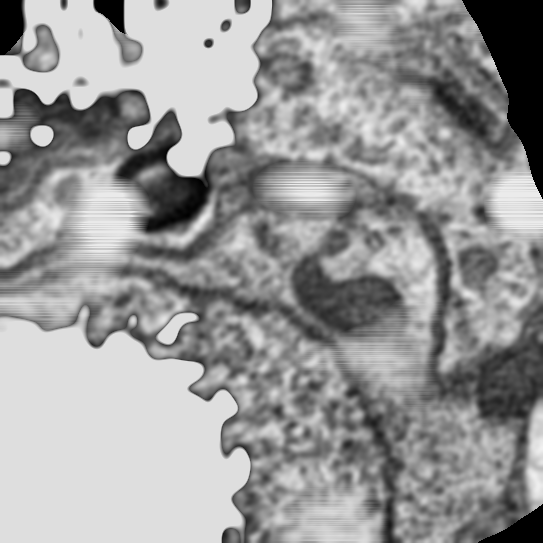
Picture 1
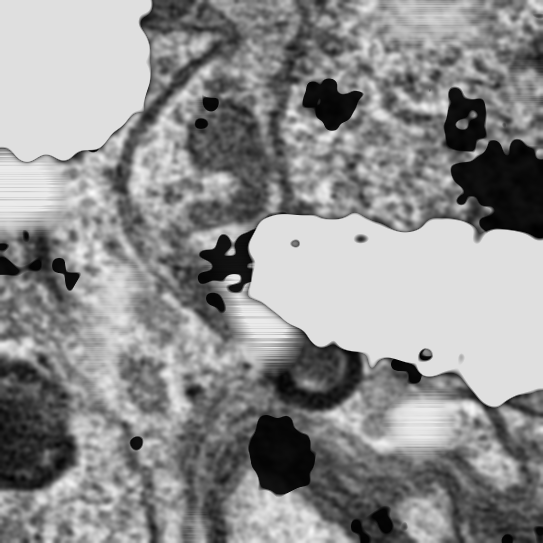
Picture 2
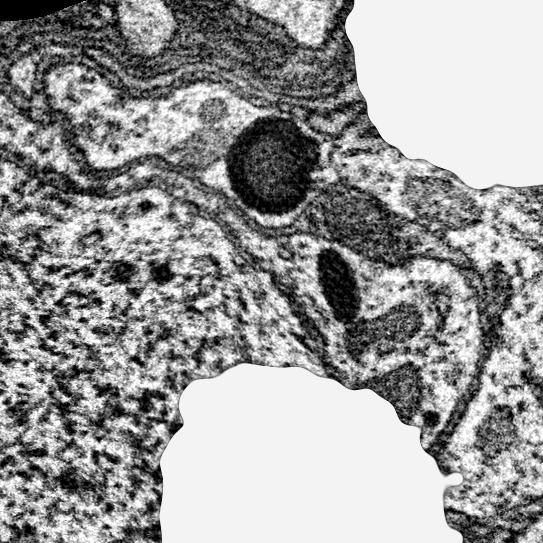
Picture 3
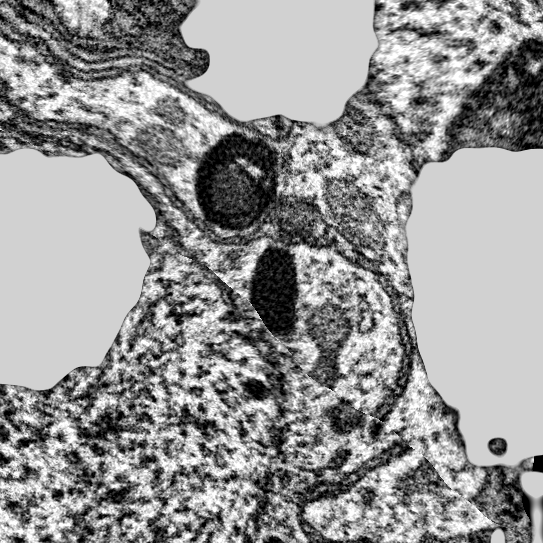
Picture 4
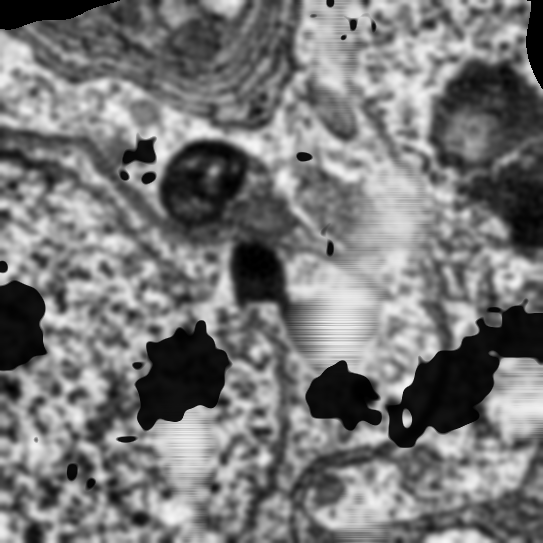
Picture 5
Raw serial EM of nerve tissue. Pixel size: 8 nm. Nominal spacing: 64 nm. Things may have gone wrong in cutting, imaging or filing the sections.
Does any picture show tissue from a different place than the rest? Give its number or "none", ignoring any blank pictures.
none

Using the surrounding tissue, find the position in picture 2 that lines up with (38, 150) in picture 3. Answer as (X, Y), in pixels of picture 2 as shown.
(532, 428)

